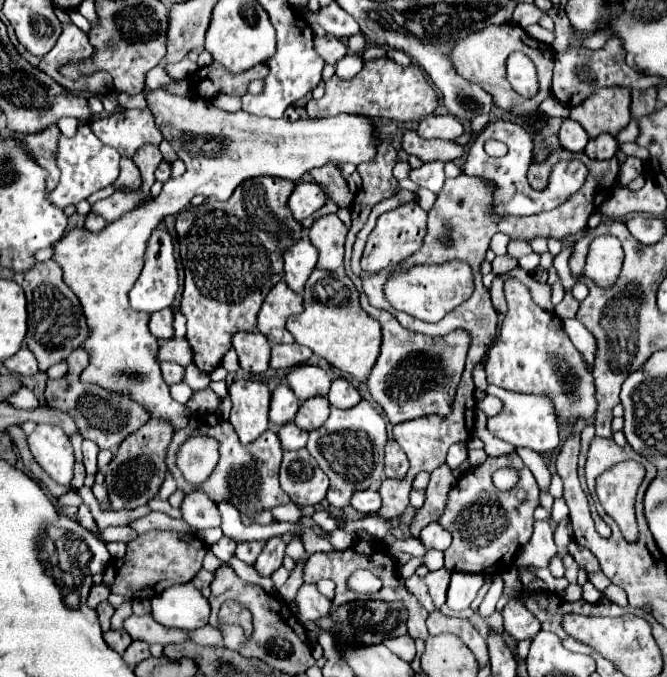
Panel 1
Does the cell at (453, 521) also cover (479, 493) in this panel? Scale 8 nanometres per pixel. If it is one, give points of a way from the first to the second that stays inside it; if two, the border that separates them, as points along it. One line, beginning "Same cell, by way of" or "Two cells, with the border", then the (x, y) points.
Same cell, by way of (458, 501)

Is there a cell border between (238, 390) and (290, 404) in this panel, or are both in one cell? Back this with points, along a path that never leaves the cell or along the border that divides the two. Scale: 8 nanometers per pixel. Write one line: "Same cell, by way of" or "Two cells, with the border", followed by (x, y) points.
Two cells, with the border (271, 429), (271, 423), (269, 420), (269, 408), (270, 401), (272, 398), (272, 392)

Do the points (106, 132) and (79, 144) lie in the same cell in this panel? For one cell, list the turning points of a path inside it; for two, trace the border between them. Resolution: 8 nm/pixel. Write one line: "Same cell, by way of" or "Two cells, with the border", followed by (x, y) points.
Two cells, with the border (90, 122), (94, 135), (104, 145), (109, 145), (116, 149), (121, 158)

